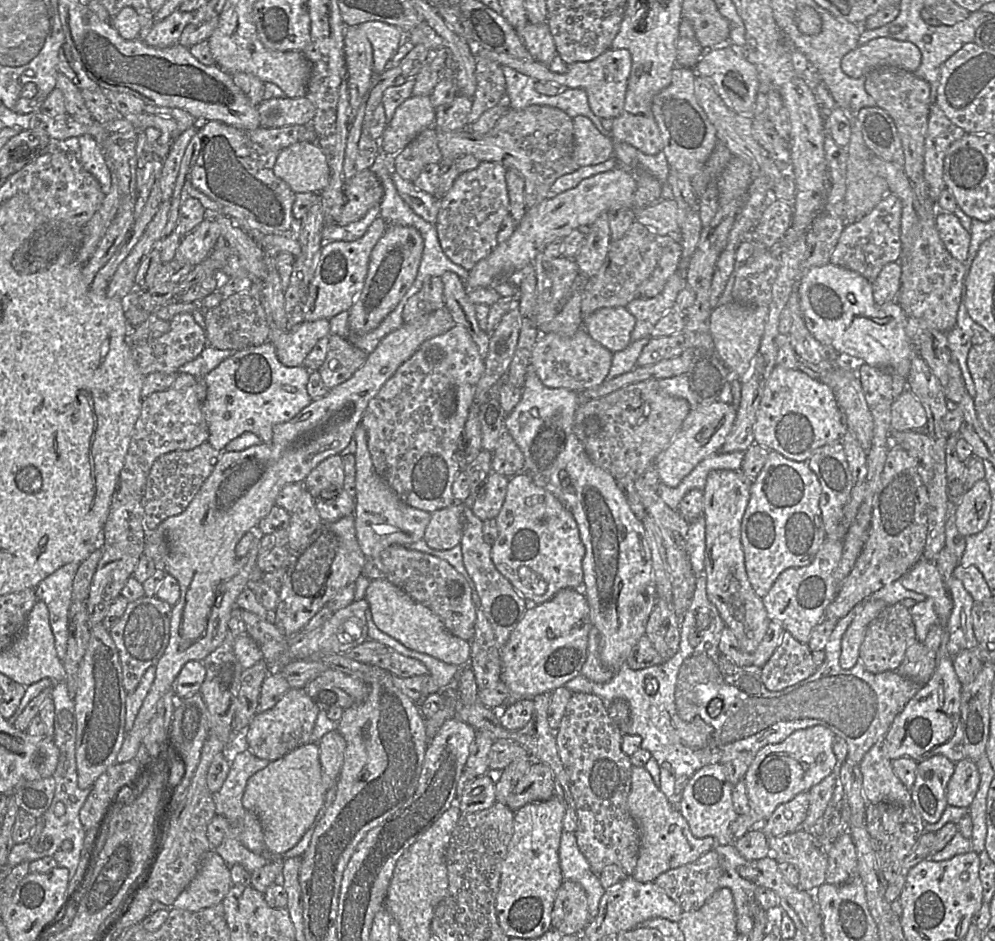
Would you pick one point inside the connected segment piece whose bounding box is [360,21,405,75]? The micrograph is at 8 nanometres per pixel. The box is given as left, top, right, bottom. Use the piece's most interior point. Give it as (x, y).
(385, 39)

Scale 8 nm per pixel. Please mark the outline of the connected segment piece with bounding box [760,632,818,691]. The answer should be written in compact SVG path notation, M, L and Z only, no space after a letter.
M785 632L780 645L760 669L761 680L769 691L780 691L807 679L817 668L808 645Z

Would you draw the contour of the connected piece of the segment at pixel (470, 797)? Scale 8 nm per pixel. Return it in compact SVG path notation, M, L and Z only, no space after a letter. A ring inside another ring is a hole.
M491 770L475 779L467 787L465 794L456 799L462 813L474 813L485 810L496 803L495 786L501 774Z

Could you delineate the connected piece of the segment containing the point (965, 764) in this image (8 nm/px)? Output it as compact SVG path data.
M969 759L957 762L946 790L948 806L968 808L975 798L979 784L977 763Z

